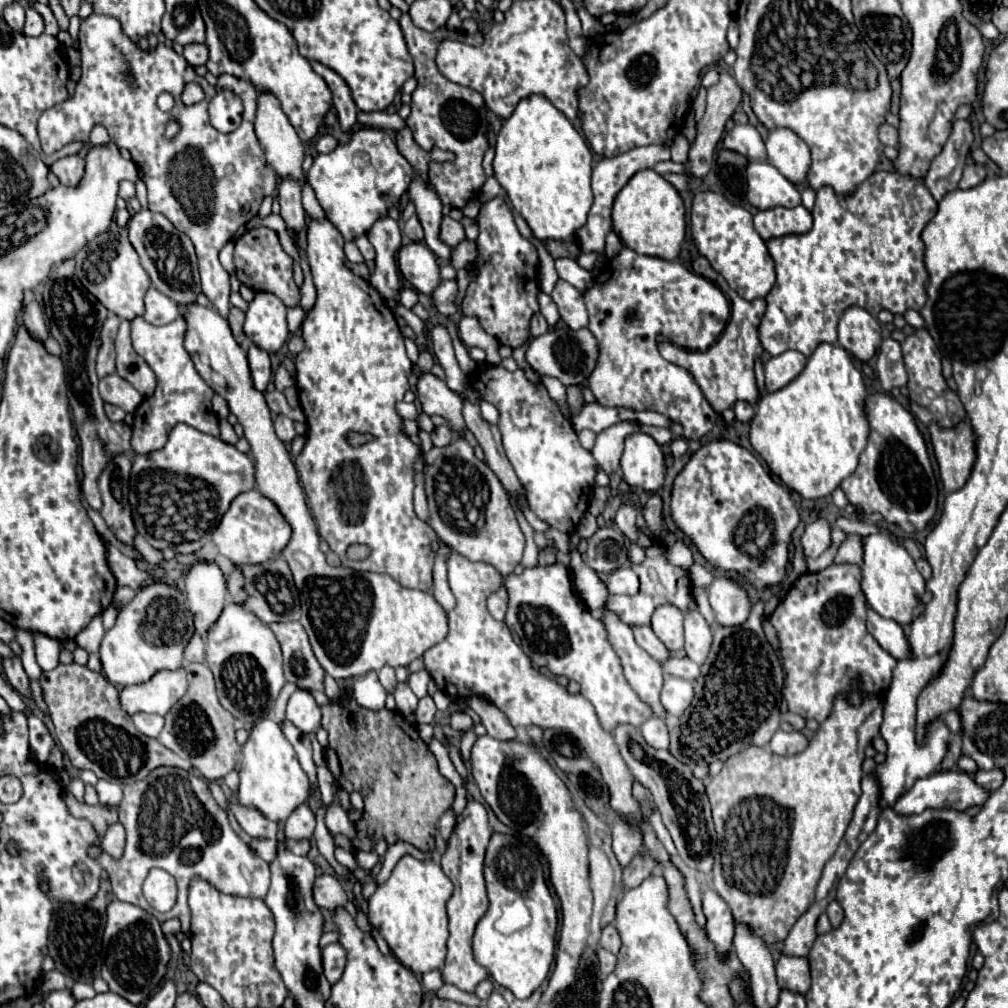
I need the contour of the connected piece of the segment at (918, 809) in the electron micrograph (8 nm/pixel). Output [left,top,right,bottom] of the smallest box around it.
[893,770,991,816]

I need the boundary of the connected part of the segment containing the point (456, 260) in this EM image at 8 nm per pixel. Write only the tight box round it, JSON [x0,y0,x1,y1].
[437,242,477,270]

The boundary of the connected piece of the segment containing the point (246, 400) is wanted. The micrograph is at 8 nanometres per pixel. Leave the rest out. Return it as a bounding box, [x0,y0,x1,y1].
[181,302,447,684]

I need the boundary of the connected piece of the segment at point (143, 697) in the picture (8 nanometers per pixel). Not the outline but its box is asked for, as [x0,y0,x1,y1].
[119,668,187,716]

